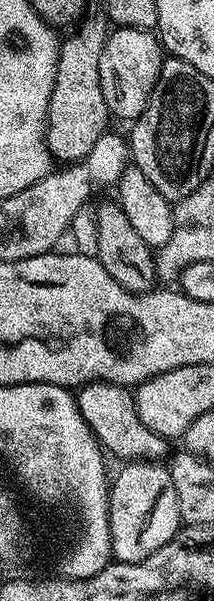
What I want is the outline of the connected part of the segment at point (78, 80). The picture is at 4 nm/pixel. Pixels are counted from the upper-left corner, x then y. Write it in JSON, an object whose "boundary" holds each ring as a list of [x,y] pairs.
{"boundary":[[[82,21],[77,29],[74,29],[69,39],[60,43],[61,51],[55,68],[55,88],[51,92],[49,101],[49,121],[45,127],[45,143],[49,146],[49,152],[54,159],[65,164],[76,163],[86,156],[95,147],[95,142],[106,134],[111,115],[107,108],[107,100],[103,100],[103,88],[99,84],[99,56],[103,52],[103,44],[107,37],[106,23]]]}

